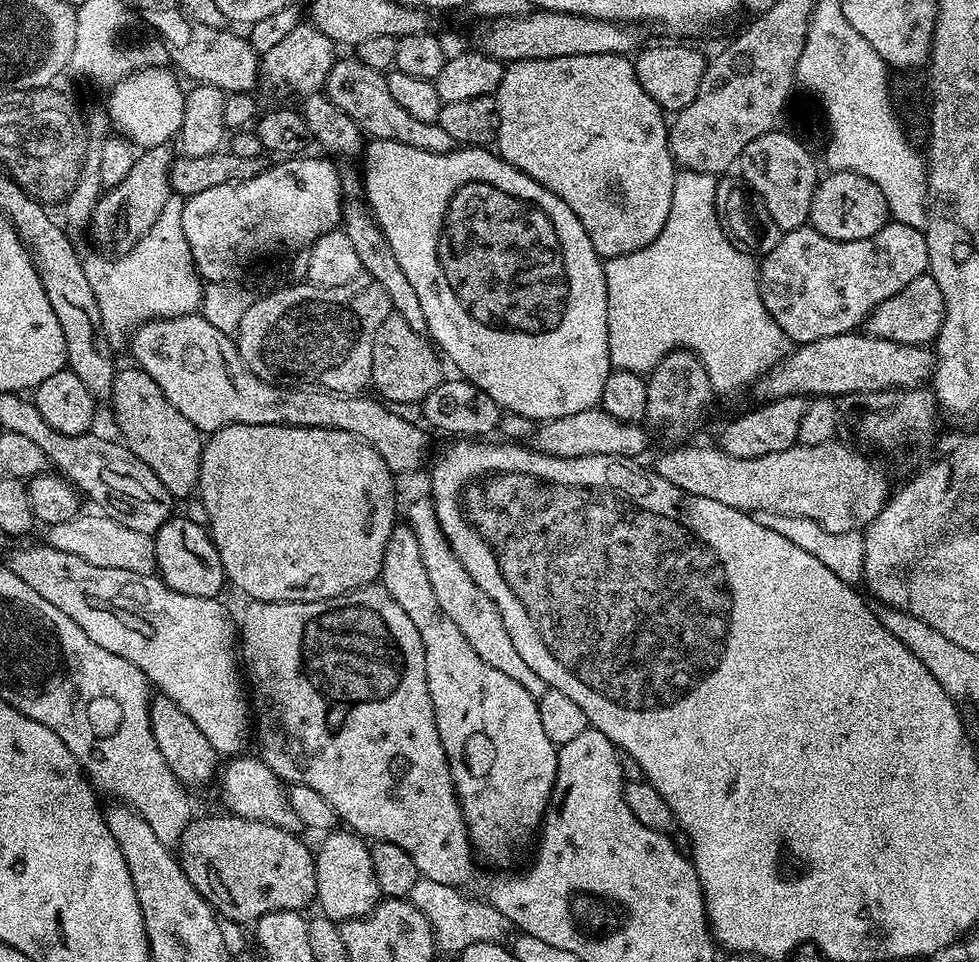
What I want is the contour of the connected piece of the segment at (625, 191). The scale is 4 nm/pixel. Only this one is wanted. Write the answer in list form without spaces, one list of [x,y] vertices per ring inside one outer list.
[[[578,54],[562,58],[513,60],[505,67],[502,82],[494,95],[500,119],[494,141],[498,155],[508,164],[513,164],[520,172],[525,172],[530,178],[534,178],[543,188],[550,190],[558,198],[562,198],[562,202],[566,202],[566,206],[574,210],[578,222],[582,222],[582,230],[586,230],[594,250],[601,258],[621,256],[630,254],[634,250],[642,250],[642,246],[654,242],[654,238],[662,234],[662,226],[666,226],[666,218],[670,214],[674,182],[678,175],[678,165],[672,158],[670,147],[670,124],[666,119],[664,109],[660,108],[658,102],[654,102],[654,98],[650,98],[650,94],[646,94],[646,90],[642,88],[635,63],[627,55]]]

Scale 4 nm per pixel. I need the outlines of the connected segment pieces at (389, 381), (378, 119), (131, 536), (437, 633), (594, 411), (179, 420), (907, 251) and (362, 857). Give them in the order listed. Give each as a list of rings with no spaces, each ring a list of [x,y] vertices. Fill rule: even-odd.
[[[395,310],[382,322],[382,326],[378,326],[372,347],[370,384],[373,389],[376,387],[381,392],[379,395],[385,401],[393,400],[388,401],[393,405],[419,405],[444,380],[440,369],[441,357],[427,339],[423,340],[424,338],[421,333],[410,330],[410,322],[406,322],[406,318],[402,318]]]
[[[355,55],[337,59],[332,69],[328,71],[326,81],[326,97],[342,114],[346,114],[360,128],[365,137],[372,140],[393,140],[406,146],[414,146],[418,150],[431,152],[453,151],[454,141],[446,130],[437,122],[427,124],[418,122],[409,111],[394,100],[388,89],[387,75],[381,69],[370,66]],[[353,56],[353,57],[352,57]]]
[[[81,514],[72,520],[51,525],[47,532],[47,543],[51,547],[62,550],[66,554],[78,554],[78,558],[94,566],[106,566],[146,574],[154,564],[153,541],[145,533],[127,528],[119,519],[111,520],[108,516]]]
[[[397,523],[390,534],[390,542],[384,551],[384,565],[380,571],[383,588],[390,593],[392,600],[410,614],[414,627],[422,638],[422,646],[426,654],[426,682],[430,702],[434,710],[434,722],[438,730],[438,738],[444,740],[446,752],[456,752],[456,772],[452,776],[464,776],[464,760],[480,760],[480,768],[488,768],[488,760],[520,760],[520,752],[536,752],[536,760],[544,760],[544,776],[556,776],[557,749],[549,745],[546,730],[536,728],[536,720],[540,717],[540,706],[537,697],[531,696],[525,688],[518,686],[514,678],[506,678],[502,670],[494,670],[494,666],[486,666],[478,654],[474,654],[474,646],[466,642],[466,634],[446,618],[442,606],[436,604],[434,586],[426,578],[426,566],[422,566],[421,551],[418,550],[416,533],[407,523]]]
[[[597,406],[587,408],[578,414],[566,414],[562,418],[545,420],[539,425],[534,439],[537,452],[558,458],[582,458],[583,456],[618,456],[632,458],[644,448],[644,432],[639,423],[631,425],[617,424],[612,416]]]
[[[131,366],[121,367],[117,371],[112,384],[111,403],[116,403],[116,412],[128,431],[126,447],[137,456],[154,474],[158,474],[158,482],[174,498],[188,496],[197,491],[200,483],[200,459],[204,453],[205,441],[199,428],[195,428],[186,418],[186,414],[178,411],[162,394],[162,386],[150,378],[143,368]]]
[[[895,222],[885,224],[882,230],[878,230],[878,234],[874,234],[870,238],[862,238],[854,242],[831,240],[815,232],[812,227],[805,226],[793,232],[783,233],[778,242],[778,246],[774,246],[774,250],[770,250],[770,254],[766,254],[759,261],[758,267],[760,270],[760,293],[762,294],[764,309],[772,315],[774,322],[778,322],[781,332],[788,335],[789,341],[791,341],[793,345],[799,346],[809,344],[810,342],[818,342],[824,338],[830,338],[831,336],[846,336],[855,333],[857,329],[859,329],[856,327],[858,327],[863,320],[865,323],[880,304],[898,294],[906,286],[910,286],[910,282],[914,282],[914,278],[923,276],[928,272],[928,247],[926,246],[926,238],[921,229],[911,228],[905,224],[897,224]]]
[[[333,830],[323,837],[320,849],[315,849],[316,900],[319,911],[330,920],[345,922],[368,916],[380,903],[382,893],[374,878],[374,866],[369,845],[351,830]]]

